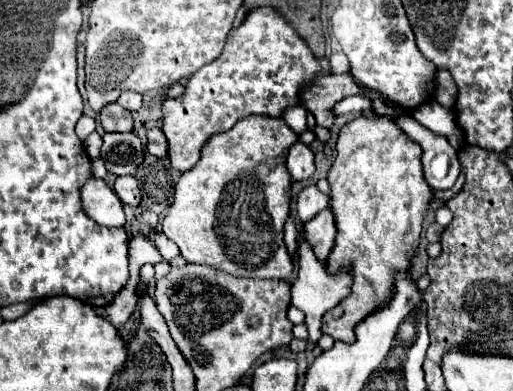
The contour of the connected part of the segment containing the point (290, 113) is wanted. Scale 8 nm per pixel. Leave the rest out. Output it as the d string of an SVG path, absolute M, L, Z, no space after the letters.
M302 104L298 106L288 106L282 114L282 118L286 120L286 124L292 126L292 130L296 130L298 134L304 132L308 126L306 126L306 108Z

